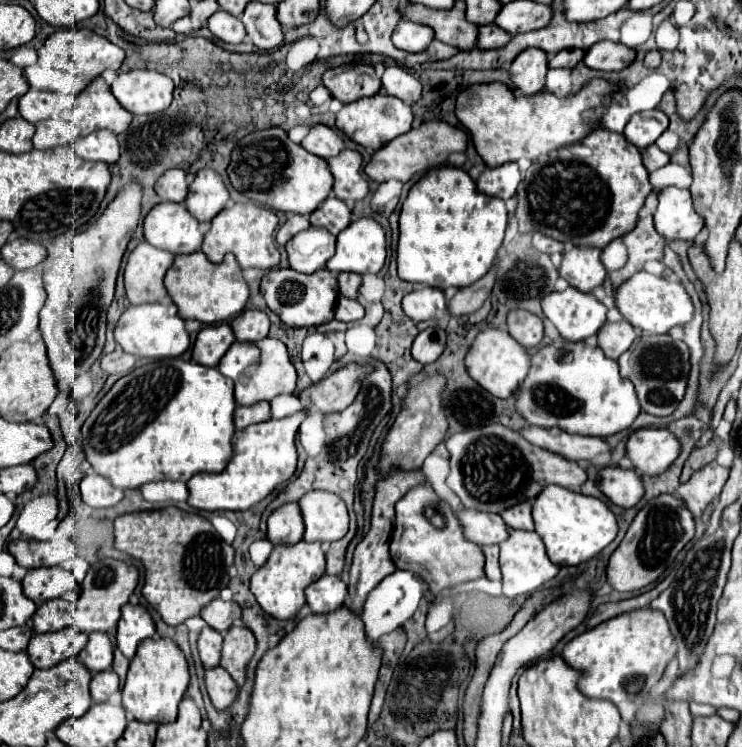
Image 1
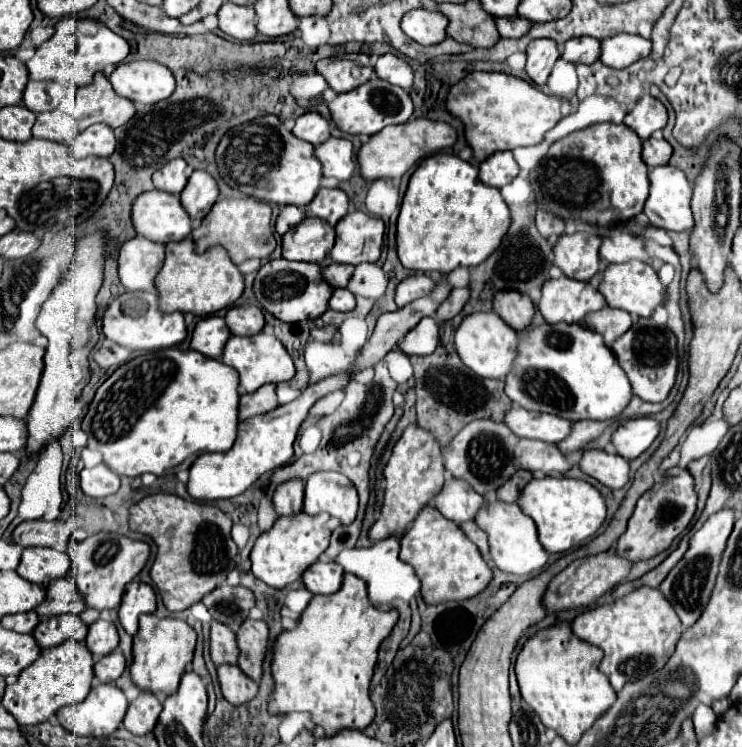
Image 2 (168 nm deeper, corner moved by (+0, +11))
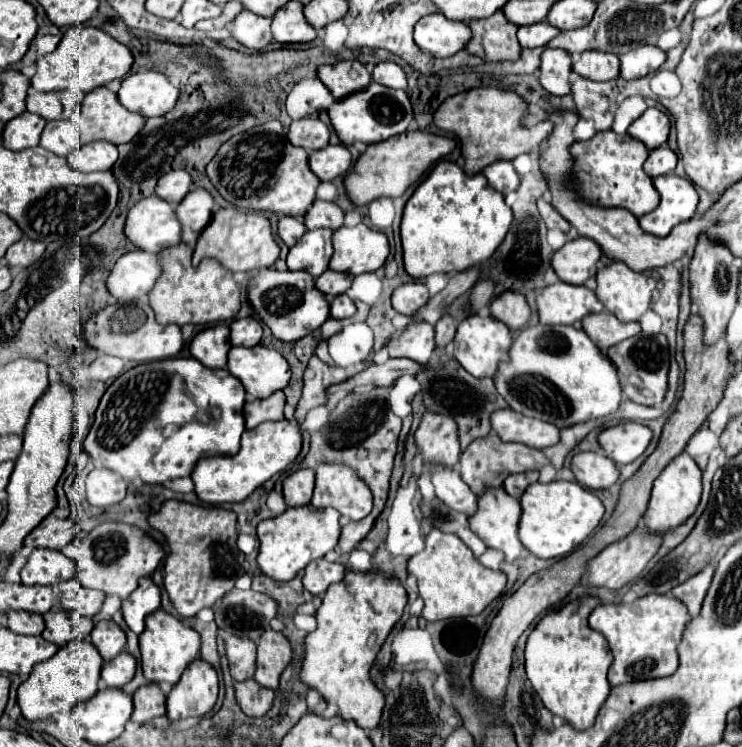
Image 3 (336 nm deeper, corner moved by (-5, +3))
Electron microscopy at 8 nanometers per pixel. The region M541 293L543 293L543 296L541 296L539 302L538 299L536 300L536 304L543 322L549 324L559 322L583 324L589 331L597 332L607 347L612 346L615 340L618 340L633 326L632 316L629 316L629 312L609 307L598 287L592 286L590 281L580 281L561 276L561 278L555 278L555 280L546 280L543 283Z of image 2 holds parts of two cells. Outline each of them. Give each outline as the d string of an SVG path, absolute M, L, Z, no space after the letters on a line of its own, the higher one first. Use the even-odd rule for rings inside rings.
M561 276L561 278L555 278L555 280L546 280L543 283L541 293L543 293L541 300L539 302L538 299L536 300L537 310L540 311L543 322L549 324L565 322L582 325L590 312L597 312L608 306L598 287L592 286L590 281L575 280L567 276Z
M605 306L600 311L590 312L583 321L589 331L597 332L607 347L612 346L629 328L633 326L629 312Z

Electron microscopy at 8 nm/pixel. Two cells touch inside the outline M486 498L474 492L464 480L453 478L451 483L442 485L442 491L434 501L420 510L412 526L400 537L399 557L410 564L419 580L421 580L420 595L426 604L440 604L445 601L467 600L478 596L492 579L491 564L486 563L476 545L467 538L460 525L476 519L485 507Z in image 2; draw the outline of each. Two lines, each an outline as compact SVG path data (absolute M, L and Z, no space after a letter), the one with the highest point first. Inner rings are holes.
M457 478L442 485L442 491L432 502L443 516L457 525L474 521L484 509L485 503L484 496Z
M432 503L420 510L412 526L400 537L399 557L415 569L421 580L419 594L430 605L478 596L492 579L491 564L482 558L480 550L460 525L443 516Z

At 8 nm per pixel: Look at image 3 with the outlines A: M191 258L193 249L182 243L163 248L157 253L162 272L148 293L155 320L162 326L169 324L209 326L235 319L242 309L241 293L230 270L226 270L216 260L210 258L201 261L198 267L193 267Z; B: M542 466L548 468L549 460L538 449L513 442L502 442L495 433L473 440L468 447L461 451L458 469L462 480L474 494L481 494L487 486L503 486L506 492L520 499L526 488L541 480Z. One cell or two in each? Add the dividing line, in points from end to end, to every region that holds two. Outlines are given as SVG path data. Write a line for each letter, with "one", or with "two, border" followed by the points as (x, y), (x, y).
A: one
B: two, border (540, 472), (532, 469), (511, 473), (502, 482), (503, 485)

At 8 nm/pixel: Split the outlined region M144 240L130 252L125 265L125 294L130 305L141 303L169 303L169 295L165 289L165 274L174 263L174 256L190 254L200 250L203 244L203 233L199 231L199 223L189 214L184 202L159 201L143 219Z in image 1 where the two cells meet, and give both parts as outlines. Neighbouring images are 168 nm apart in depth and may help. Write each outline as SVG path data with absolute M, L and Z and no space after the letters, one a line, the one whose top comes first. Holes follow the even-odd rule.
M159 201L143 219L143 236L144 241L147 241L152 247L169 251L174 256L198 251L203 244L203 233L199 231L199 223L189 214L184 202Z
M142 241L130 252L125 265L125 294L130 305L169 303L165 274L174 263L171 252Z

